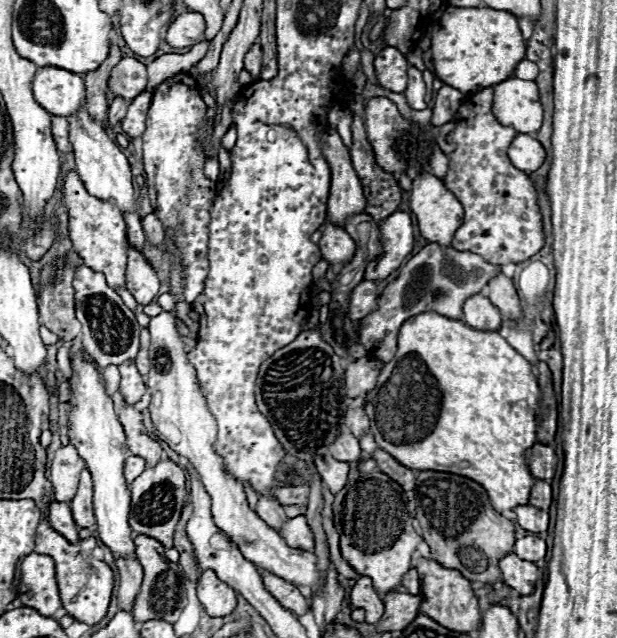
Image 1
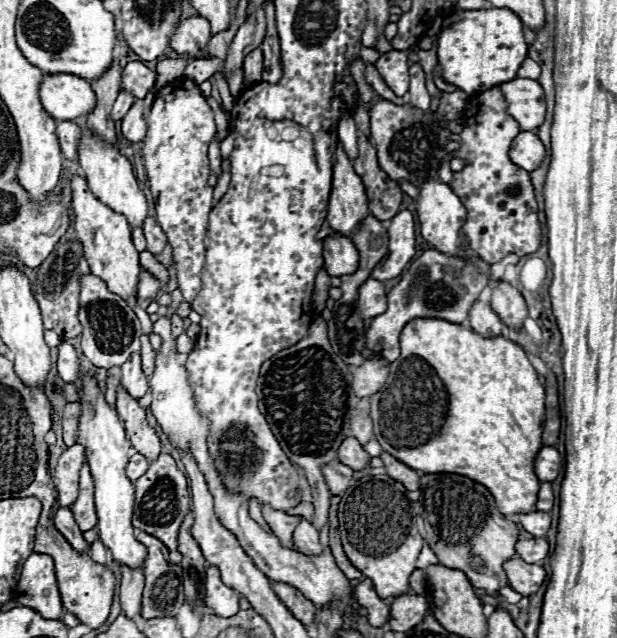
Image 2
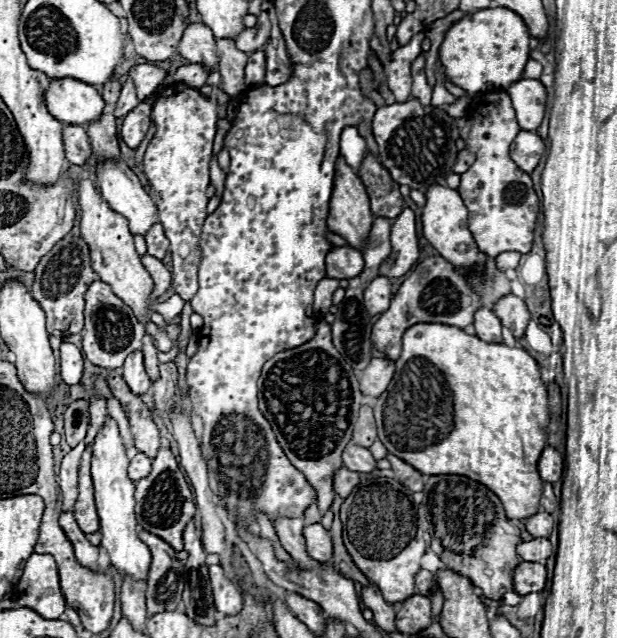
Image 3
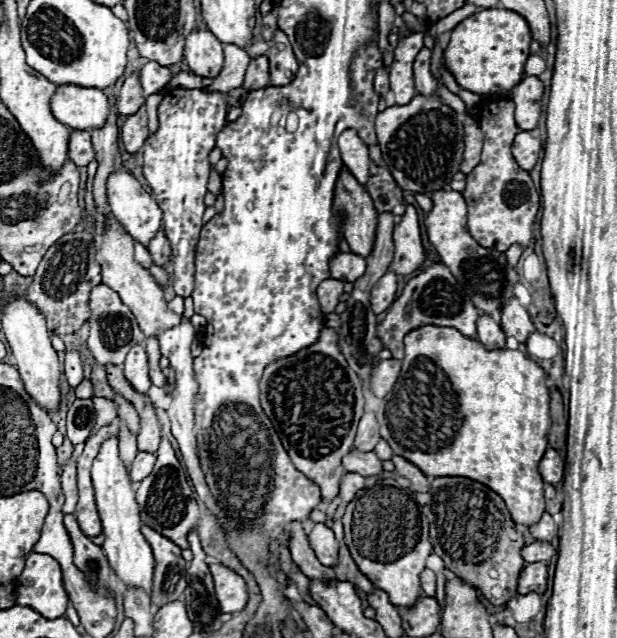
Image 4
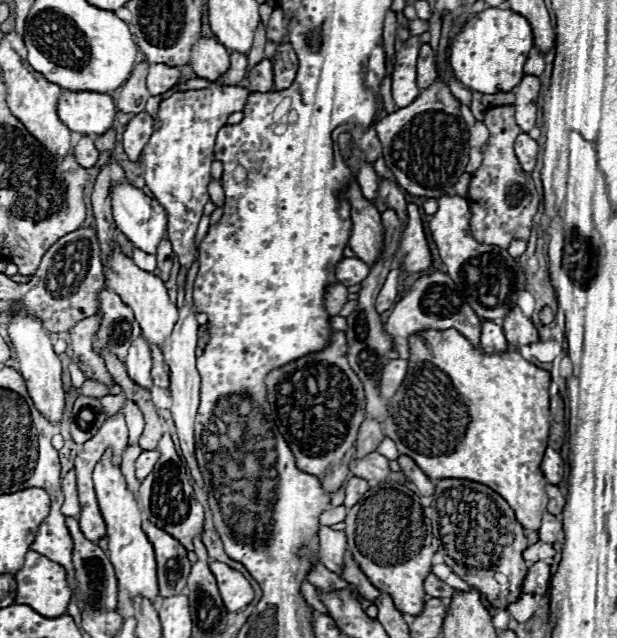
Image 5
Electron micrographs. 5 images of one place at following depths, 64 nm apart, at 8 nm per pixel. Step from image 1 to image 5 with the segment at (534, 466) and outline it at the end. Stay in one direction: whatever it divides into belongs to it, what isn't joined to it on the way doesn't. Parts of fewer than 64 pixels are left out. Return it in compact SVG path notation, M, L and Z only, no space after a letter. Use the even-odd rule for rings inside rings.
M552 448L546 450L546 456L544 456L540 468L542 468L542 472L544 472L544 476L546 476L546 480L550 484L560 484L562 482L562 478L564 478L564 462L562 462L562 458L560 458L560 454L556 450L552 450Z

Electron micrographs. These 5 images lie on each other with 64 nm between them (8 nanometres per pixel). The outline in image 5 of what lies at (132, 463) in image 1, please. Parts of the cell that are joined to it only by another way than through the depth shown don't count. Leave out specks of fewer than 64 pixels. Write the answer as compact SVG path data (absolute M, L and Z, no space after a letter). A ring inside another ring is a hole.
M144 450L138 460L136 460L136 478L138 480L144 480L150 472L152 472L152 466L156 464L160 452L158 450Z

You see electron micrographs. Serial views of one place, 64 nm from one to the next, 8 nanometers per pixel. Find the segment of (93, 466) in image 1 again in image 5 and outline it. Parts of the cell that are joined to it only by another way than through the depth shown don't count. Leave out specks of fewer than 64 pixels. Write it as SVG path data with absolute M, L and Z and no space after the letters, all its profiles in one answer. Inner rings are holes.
M110 452L94 468L94 486L100 504L100 512L106 522L106 538L108 538L108 552L110 562L114 564L118 584L130 598L146 598L150 602L158 600L158 580L156 580L156 558L146 532L140 526L140 510L136 506L134 496L128 492L124 476L118 468L114 468L110 460Z

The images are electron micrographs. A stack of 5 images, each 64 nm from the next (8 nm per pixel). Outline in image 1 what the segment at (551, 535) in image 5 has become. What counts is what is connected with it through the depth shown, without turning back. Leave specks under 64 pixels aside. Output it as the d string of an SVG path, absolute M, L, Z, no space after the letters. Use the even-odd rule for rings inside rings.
M518 506L514 512L518 514L518 524L520 524L524 530L534 532L534 534L548 530L548 522L550 522L548 512L536 510L534 506Z

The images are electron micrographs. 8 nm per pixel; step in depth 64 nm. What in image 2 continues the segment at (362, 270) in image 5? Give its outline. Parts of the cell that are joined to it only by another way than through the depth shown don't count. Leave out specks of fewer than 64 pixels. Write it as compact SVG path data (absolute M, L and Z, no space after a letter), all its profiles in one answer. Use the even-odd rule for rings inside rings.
M336 234L336 238L324 240L324 268L330 276L350 276L358 270L358 250L342 234Z

